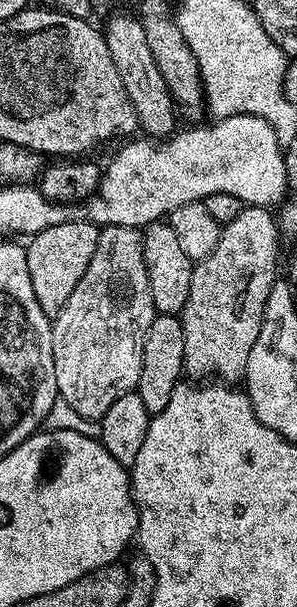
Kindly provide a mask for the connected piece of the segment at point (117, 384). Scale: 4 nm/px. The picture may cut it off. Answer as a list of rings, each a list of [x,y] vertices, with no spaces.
[[[124,225],[101,228],[96,241],[96,253],[92,253],[92,261],[88,261],[88,269],[84,269],[80,285],[72,289],[72,297],[68,297],[64,309],[60,309],[60,313],[52,319],[52,357],[56,365],[56,385],[61,402],[72,405],[80,417],[101,421],[104,413],[108,413],[109,407],[119,397],[135,390],[140,381],[142,346],[155,314],[144,265],[142,231]]]

